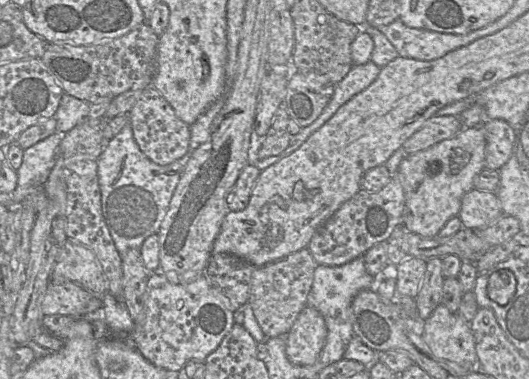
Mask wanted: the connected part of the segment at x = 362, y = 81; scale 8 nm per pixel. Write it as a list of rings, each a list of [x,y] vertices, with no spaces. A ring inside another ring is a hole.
[[[371,60],[363,65],[353,65],[347,75],[335,85],[334,94],[319,117],[309,126],[294,135],[291,148],[281,154],[281,159],[297,150],[309,136],[325,124],[335,112],[355,95],[369,87],[377,78],[381,68]]]

